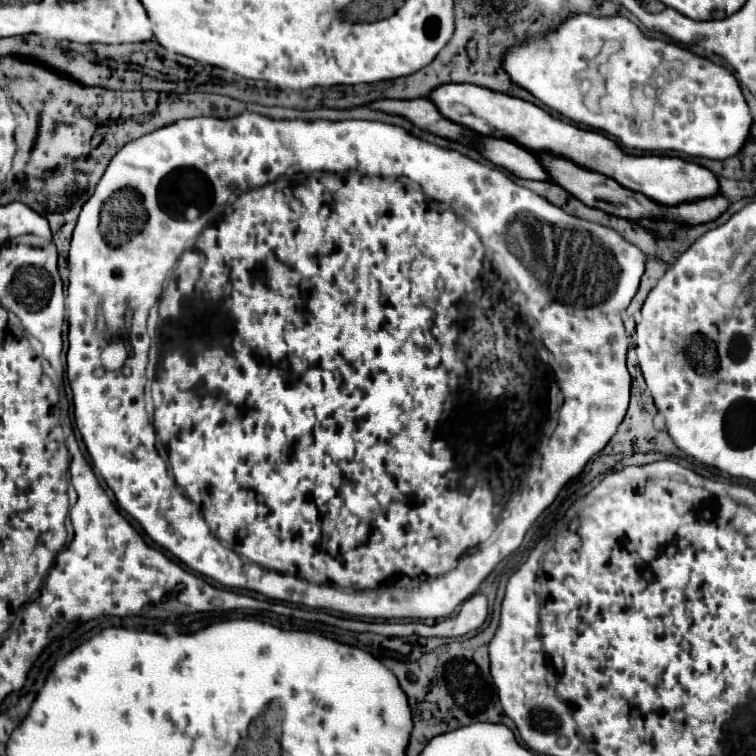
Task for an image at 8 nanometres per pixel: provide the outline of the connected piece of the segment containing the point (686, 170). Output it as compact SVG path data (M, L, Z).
M443 85L437 87L429 95L429 99L437 105L443 117L461 123L465 127L471 127L483 137L509 139L537 153L551 151L557 157L565 157L579 167L607 175L617 183L621 183L623 187L643 193L649 199L663 205L679 205L685 201L715 195L719 191L717 177L703 165L669 155L629 155L611 137L555 119L545 109L505 93L497 93L479 85Z

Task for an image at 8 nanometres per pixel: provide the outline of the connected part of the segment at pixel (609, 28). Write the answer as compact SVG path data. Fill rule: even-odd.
M575 15L557 27L545 39L529 37L521 45L511 47L505 53L503 67L511 81L527 89L547 107L557 109L561 115L595 127L617 139L627 149L643 151L681 151L687 155L707 159L729 159L741 151L749 137L751 113L743 99L737 79L721 65L715 65L699 55L693 55L673 43L655 41L645 37L635 23L625 17L593 17ZM593 69L601 71L601 79L595 79L603 87L603 95L597 99L597 111L589 109L589 93L593 89Z

